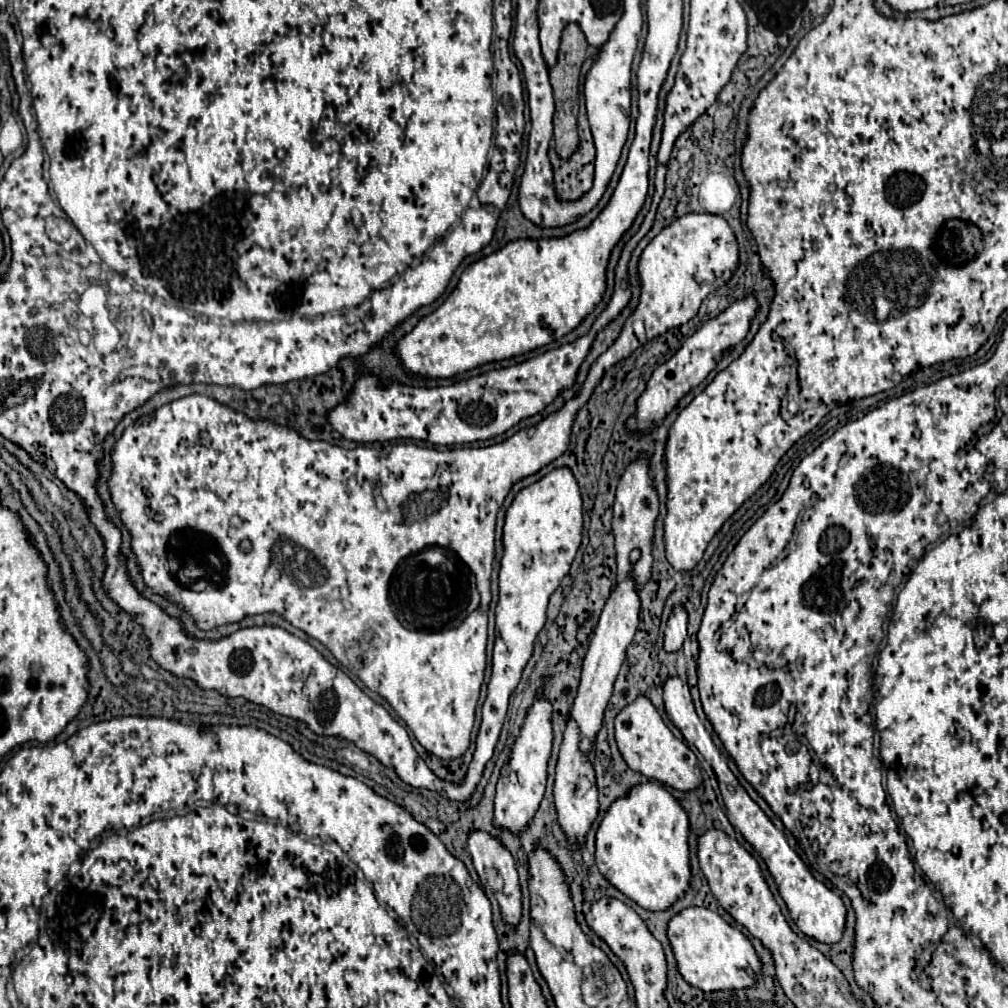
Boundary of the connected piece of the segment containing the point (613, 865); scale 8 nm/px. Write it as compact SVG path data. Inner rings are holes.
M645 781L615 799L607 809L595 843L601 875L647 911L671 907L689 887L689 819L675 797L659 783Z

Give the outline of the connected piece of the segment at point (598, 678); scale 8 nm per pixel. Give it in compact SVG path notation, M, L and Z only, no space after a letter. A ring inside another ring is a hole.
M623 581L623 583L615 583L611 589L611 597L605 603L605 609L599 617L597 629L593 633L587 657L583 661L583 673L581 673L581 685L575 697L575 703L569 711L569 715L577 721L579 729L581 729L581 751L591 751L593 749L593 741L601 729L601 721L603 721L603 711L607 707L607 701L613 693L613 683L615 677L619 673L619 667L625 661L625 649L631 643L635 631L637 631L637 623L639 623L639 595L633 589L633 581Z

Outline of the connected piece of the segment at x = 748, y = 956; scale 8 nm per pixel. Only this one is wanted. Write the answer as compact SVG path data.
M687 907L679 911L669 921L667 937L677 959L677 971L691 987L701 991L745 989L751 987L759 975L761 963L749 939L711 909Z

